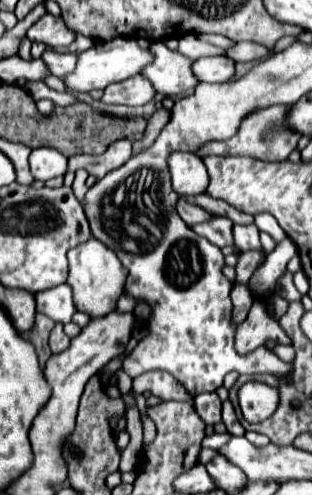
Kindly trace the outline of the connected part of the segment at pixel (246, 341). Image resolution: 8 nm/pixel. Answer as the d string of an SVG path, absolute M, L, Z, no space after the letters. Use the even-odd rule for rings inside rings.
M255 301L247 319L239 325L239 341L235 341L235 345L239 353L249 353L259 345L265 345L265 341L269 339L285 345L291 343L289 337L283 333L281 325L269 317L267 305L263 301Z

